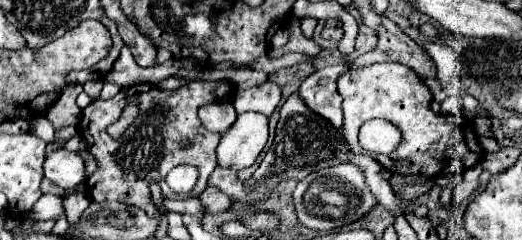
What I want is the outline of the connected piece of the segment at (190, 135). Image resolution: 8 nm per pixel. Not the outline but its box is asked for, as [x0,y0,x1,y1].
[77,79,233,219]

